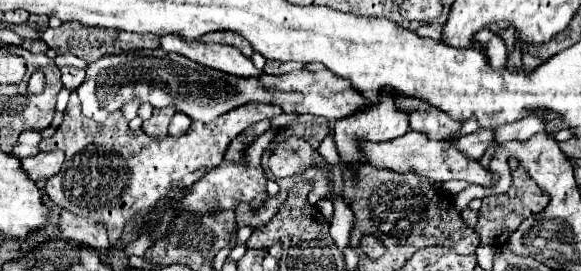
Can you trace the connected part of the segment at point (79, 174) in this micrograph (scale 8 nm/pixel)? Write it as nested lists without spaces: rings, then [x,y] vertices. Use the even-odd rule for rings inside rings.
[[[71,92],[63,124],[57,128],[55,136],[45,138],[39,144],[39,148],[47,152],[51,148],[59,148],[67,158],[63,170],[45,182],[45,192],[57,206],[95,222],[103,222],[107,226],[111,246],[115,250],[123,250],[127,244],[119,242],[129,220],[143,220],[151,214],[171,186],[191,186],[203,178],[209,170],[223,162],[225,150],[235,136],[251,124],[273,118],[281,112],[283,110],[279,110],[279,106],[251,102],[221,114],[209,124],[193,120],[191,128],[179,138],[151,138],[141,128],[131,130],[121,110],[109,114],[105,122],[89,120],[81,112],[77,94]]]

